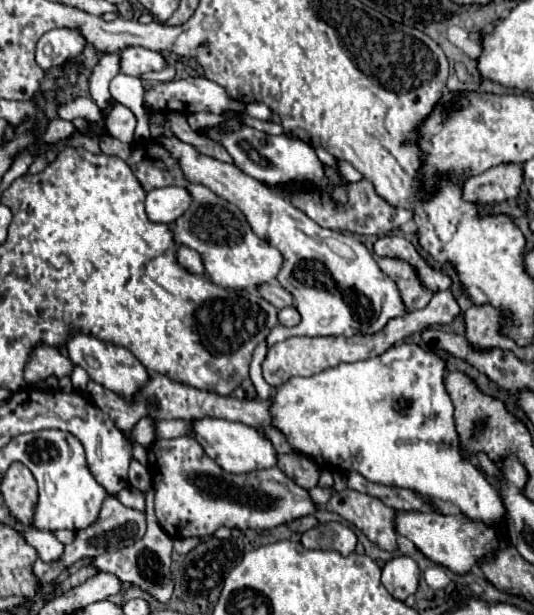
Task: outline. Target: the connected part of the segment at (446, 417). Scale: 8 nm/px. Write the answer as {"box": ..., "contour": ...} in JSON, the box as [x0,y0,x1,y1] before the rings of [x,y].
{"box":[271,344,505,524],"contour":[[[397,344],[385,354],[359,360],[353,364],[339,364],[309,378],[289,378],[277,388],[271,414],[275,426],[287,436],[297,454],[311,456],[317,466],[327,470],[353,470],[367,480],[409,488],[427,498],[453,502],[471,520],[485,524],[505,522],[505,504],[497,488],[461,456],[459,438],[453,424],[453,404],[443,384],[445,360],[433,350],[419,344]]]}

